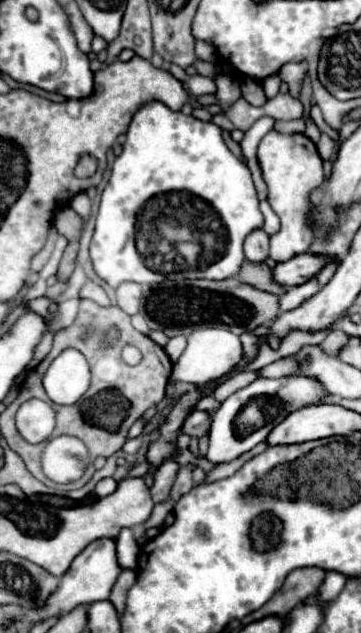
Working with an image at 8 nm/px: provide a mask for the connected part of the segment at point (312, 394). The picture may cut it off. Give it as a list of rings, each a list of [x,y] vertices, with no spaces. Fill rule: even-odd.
[[[285,376],[285,378],[257,378],[249,386],[237,390],[231,394],[221,408],[215,412],[213,424],[211,424],[211,442],[209,442],[209,452],[207,460],[215,464],[231,462],[243,452],[249,452],[253,446],[259,442],[267,440],[269,432],[281,424],[291,412],[319,404],[327,396],[327,390],[317,382],[317,378],[305,378],[305,376]],[[245,404],[245,428],[239,424],[239,414],[243,412]]]

